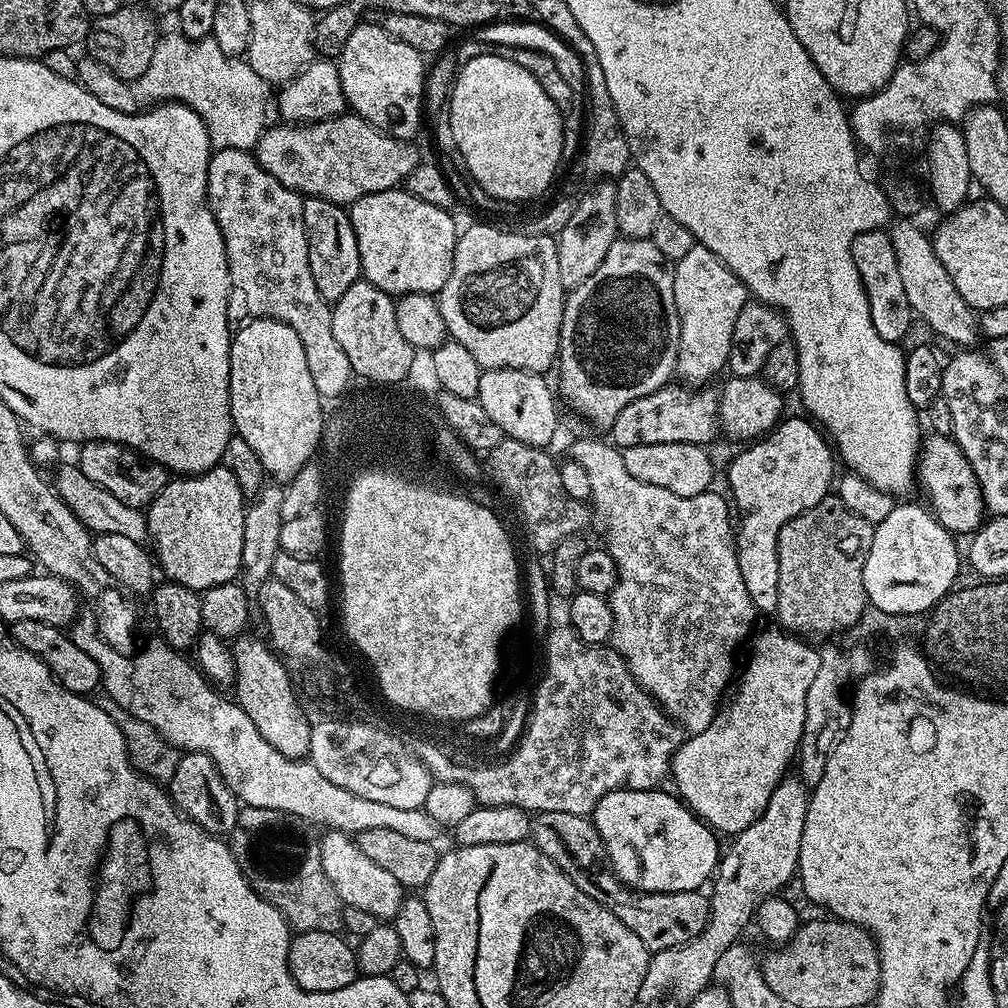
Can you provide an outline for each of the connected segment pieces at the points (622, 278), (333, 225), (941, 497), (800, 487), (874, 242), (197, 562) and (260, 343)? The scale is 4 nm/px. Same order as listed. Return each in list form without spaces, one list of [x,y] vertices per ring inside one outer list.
[[[617,238],[610,246],[610,250],[606,250],[606,258],[602,258],[602,266],[598,266],[598,270],[594,270],[594,274],[590,274],[590,278],[586,278],[586,282],[582,282],[577,288],[571,289],[567,293],[564,302],[564,313],[562,314],[562,330],[560,331],[560,354],[558,357],[558,369],[560,368],[560,388],[558,384],[558,392],[568,399],[568,404],[576,412],[581,412],[590,423],[596,428],[611,429],[614,418],[618,418],[618,414],[622,414],[622,410],[626,410],[626,406],[630,406],[630,402],[634,402],[638,398],[646,398],[646,394],[654,394],[659,388],[665,387],[676,376],[676,359],[678,358],[678,342],[680,341],[680,319],[678,318],[678,306],[674,302],[674,268],[670,261],[664,257],[662,250],[658,250],[658,246],[654,246],[652,239],[647,240],[629,240],[627,238]]]
[[[309,196],[304,200],[304,225],[306,226],[306,242],[310,254],[310,274],[314,274],[314,286],[318,286],[318,294],[329,302],[334,302],[354,286],[356,280],[361,279],[360,255],[358,254],[358,238],[354,234],[352,217],[349,209],[343,204],[335,204],[326,198]]]
[[[928,434],[923,437],[918,461],[918,480],[919,483],[924,483],[924,488],[932,499],[932,504],[930,503],[932,515],[947,532],[972,534],[985,523],[986,509],[982,490],[978,486],[978,478],[974,476],[974,470],[970,470],[966,454],[962,454],[959,443],[952,436]]]
[[[811,419],[804,420],[788,420],[776,425],[775,429],[763,438],[757,439],[755,442],[749,443],[745,452],[740,452],[732,460],[732,465],[728,468],[728,484],[732,487],[731,499],[734,501],[734,508],[740,511],[740,520],[738,516],[738,531],[736,532],[736,553],[738,554],[738,570],[742,570],[742,582],[746,582],[746,590],[750,594],[750,598],[756,603],[757,609],[768,610],[775,609],[778,602],[778,534],[780,526],[785,524],[790,518],[794,518],[798,514],[805,512],[810,506],[814,506],[818,502],[822,502],[822,498],[826,498],[830,494],[831,486],[834,484],[834,476],[832,480],[832,456],[834,460],[834,448],[826,439],[825,433]]]
[[[878,227],[858,234],[850,246],[850,254],[854,258],[854,266],[858,266],[860,281],[866,290],[870,322],[874,322],[874,330],[878,330],[886,342],[900,344],[903,336],[912,328],[914,313],[906,299],[906,290],[902,287],[897,255],[894,254],[894,244],[889,233],[883,227]]]
[[[217,466],[214,468],[211,468],[210,470],[206,470],[205,472],[198,472],[195,474],[180,474],[177,475],[175,478],[169,479],[167,486],[157,494],[156,497],[152,500],[151,504],[148,505],[146,509],[146,515],[148,518],[148,534],[151,540],[151,543],[156,543],[156,548],[154,547],[154,556],[155,559],[158,561],[159,567],[162,569],[164,567],[165,577],[167,577],[168,580],[174,580],[178,582],[179,584],[182,584],[186,586],[187,588],[193,588],[194,591],[199,592],[201,594],[208,591],[208,589],[216,586],[222,586],[223,583],[230,583],[232,581],[235,581],[237,577],[241,575],[242,569],[240,567],[240,563],[242,562],[242,542],[244,539],[242,538],[242,530],[244,529],[244,514],[246,509],[246,497],[244,494],[244,491],[242,490],[242,486],[238,486],[238,478],[234,478],[234,474],[232,473],[232,469],[227,466]]]
[[[265,316],[247,322],[232,332],[228,387],[232,426],[235,435],[250,442],[265,473],[273,472],[277,481],[289,482],[321,447],[325,405],[310,375],[300,335],[286,322]]]

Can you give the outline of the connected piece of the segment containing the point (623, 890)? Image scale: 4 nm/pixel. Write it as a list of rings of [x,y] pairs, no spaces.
[[[604,866],[600,872],[598,899],[638,938],[642,938],[642,942],[651,953],[670,950],[670,946],[682,946],[690,942],[690,938],[702,934],[702,930],[708,924],[710,900],[703,891],[637,892],[636,889],[623,884],[608,866]]]

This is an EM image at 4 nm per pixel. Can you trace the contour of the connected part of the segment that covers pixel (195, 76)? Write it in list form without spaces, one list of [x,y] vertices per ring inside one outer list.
[[[173,30],[169,36],[161,35],[157,39],[154,58],[150,58],[150,66],[146,66],[146,74],[138,77],[134,87],[141,101],[175,102],[193,108],[204,120],[213,149],[233,148],[247,152],[255,149],[260,137],[266,131],[264,111],[268,108],[268,92],[270,92],[268,83],[249,72],[250,69],[243,59],[222,54],[222,50],[218,50],[218,42],[214,42],[211,38],[189,40],[187,36]]]

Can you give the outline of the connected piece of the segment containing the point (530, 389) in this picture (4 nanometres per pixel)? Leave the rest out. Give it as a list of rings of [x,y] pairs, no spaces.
[[[490,368],[480,373],[476,399],[482,410],[486,410],[486,414],[490,414],[494,422],[498,422],[507,439],[547,449],[548,443],[556,436],[557,397],[554,395],[553,385],[551,388],[544,379],[538,372],[517,368]]]

